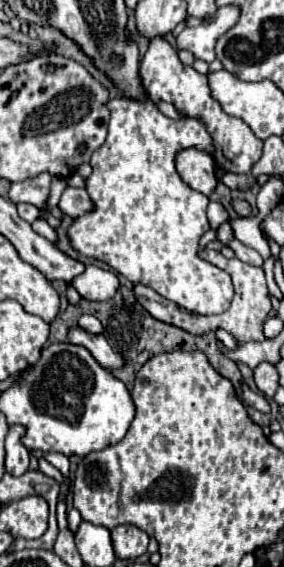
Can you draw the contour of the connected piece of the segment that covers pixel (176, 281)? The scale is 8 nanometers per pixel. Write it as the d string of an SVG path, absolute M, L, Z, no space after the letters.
M115 98L109 100L111 122L107 142L91 156L93 174L87 178L87 192L95 204L93 212L75 218L69 228L69 238L73 248L89 258L97 258L101 262L111 264L111 268L131 282L141 282L163 298L177 302L181 308L195 314L221 314L229 308L233 298L233 284L227 272L221 268L201 260L197 256L199 238L209 230L209 222L205 216L205 194L189 188L175 170L175 154L181 148L197 146L201 150L213 152L213 142L205 126L195 118L167 118L161 114L151 100L125 100Z

